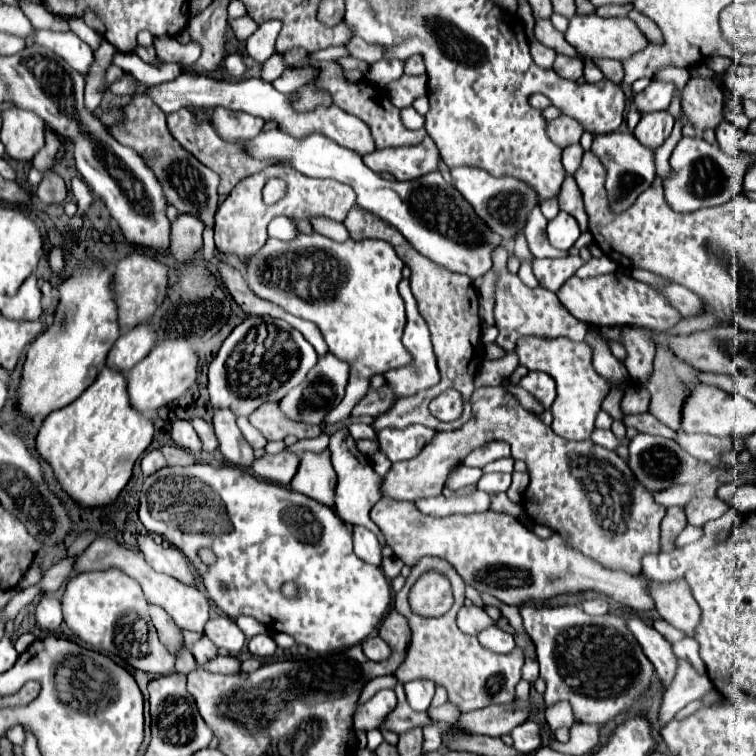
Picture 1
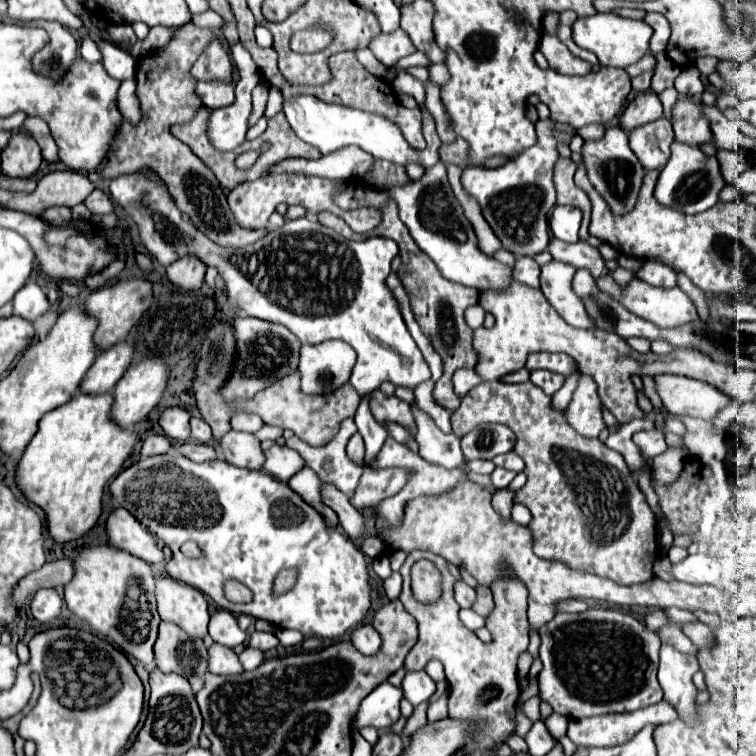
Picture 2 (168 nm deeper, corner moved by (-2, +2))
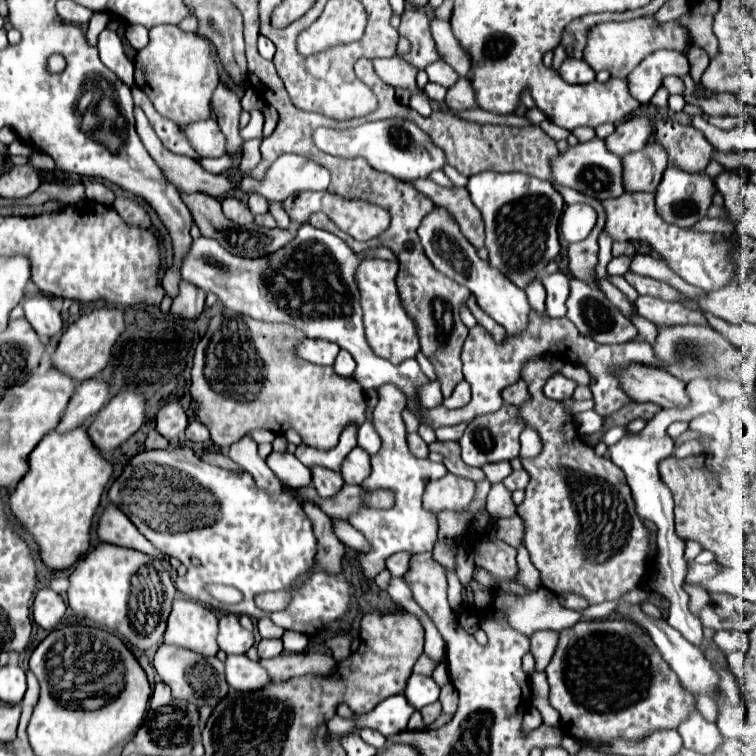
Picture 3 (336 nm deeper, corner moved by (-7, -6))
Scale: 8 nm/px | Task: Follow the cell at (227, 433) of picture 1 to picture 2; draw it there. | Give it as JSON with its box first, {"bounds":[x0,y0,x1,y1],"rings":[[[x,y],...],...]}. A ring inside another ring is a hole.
{"bounds":[221,430,263,470],"rings":[[[229,430],[221,438],[221,446],[229,452],[225,452],[225,460],[239,468],[249,470],[261,470],[263,466],[263,452],[259,446],[259,440],[253,434],[243,434],[237,430]]]}

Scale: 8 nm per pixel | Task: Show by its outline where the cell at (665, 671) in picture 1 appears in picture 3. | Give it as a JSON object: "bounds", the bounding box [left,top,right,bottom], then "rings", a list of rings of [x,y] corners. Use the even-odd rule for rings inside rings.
{"bounds":[678,712,720,754],"rings":[[[694,712],[678,726],[678,734],[684,740],[684,748],[700,754],[712,754],[712,734],[720,734],[720,730],[716,724],[706,722],[700,712]]]}

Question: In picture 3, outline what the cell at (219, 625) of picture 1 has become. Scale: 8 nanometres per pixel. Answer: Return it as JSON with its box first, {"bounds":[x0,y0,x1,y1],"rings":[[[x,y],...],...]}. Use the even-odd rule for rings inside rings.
{"bounds":[218,614,254,654],"rings":[[[222,614],[220,616],[220,632],[218,632],[218,646],[226,654],[244,654],[254,644],[254,634],[240,626],[236,614]]]}

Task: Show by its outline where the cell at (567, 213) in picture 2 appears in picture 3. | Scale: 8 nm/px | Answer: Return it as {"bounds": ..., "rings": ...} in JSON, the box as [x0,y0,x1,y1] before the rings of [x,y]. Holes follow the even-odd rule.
{"bounds":[560,204,596,244],"rings":[[[572,204],[564,208],[564,214],[560,218],[560,230],[562,236],[572,244],[584,240],[596,224],[596,210],[588,204]]]}

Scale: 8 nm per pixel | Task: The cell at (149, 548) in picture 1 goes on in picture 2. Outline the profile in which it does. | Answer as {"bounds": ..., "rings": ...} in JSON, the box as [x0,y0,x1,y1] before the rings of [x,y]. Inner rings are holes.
{"bounds":[107,508,165,564],"rings":[[[117,508],[107,518],[107,534],[113,546],[145,560],[147,564],[163,564],[165,554],[155,544],[155,536],[125,508]]]}

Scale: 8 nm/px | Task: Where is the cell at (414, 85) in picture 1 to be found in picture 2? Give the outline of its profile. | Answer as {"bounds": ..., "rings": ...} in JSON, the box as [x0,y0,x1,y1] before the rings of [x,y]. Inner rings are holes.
{"bounds":[429,64,449,84],"rings":[[[433,64],[431,68],[429,68],[429,80],[433,80],[435,84],[445,84],[449,78],[447,78],[449,74],[447,74],[447,68],[445,68],[445,64]]]}

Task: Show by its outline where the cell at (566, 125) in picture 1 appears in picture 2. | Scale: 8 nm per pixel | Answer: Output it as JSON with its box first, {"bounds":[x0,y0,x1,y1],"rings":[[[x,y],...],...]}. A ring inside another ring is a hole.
{"bounds":[461,118,573,256],"rings":[[[551,118],[537,120],[535,130],[539,136],[533,148],[527,148],[517,158],[509,160],[499,168],[465,168],[461,182],[463,188],[479,202],[485,220],[501,240],[503,248],[519,256],[535,256],[547,248],[547,214],[555,206],[555,184],[553,184],[553,166],[559,156],[557,146],[571,142],[573,134],[557,130]]]}

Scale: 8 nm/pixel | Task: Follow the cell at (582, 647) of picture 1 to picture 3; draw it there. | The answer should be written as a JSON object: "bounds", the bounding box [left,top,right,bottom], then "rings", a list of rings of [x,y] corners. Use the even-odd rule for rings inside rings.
{"bounds":[546,620,696,742],"rings":[[[580,620],[572,628],[560,632],[560,642],[552,662],[546,666],[550,684],[550,704],[560,714],[560,728],[564,734],[584,740],[630,740],[638,742],[662,728],[678,728],[692,712],[696,712],[696,698],[688,694],[678,676],[662,660],[650,636],[634,622],[612,620]]]}

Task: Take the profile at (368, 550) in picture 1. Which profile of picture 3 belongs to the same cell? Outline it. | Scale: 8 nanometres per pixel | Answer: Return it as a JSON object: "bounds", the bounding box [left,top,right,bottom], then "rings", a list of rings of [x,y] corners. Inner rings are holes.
{"bounds":[310,468,344,498],"rings":[[[310,468],[310,470],[312,470],[312,484],[322,498],[334,496],[344,484],[340,472],[328,472],[328,468]]]}

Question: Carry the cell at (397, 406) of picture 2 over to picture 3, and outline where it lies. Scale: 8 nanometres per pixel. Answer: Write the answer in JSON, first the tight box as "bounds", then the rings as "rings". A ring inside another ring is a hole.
{"bounds":[408,434,428,458],"rings":[[[408,434],[408,446],[410,446],[410,450],[412,450],[412,454],[414,456],[418,456],[418,458],[428,458],[428,444],[418,436],[418,434]]]}

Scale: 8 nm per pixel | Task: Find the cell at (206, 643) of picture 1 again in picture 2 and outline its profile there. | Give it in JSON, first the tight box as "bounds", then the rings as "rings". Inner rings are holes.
{"bounds":[207,644,243,674],"rings":[[[211,644],[207,648],[207,664],[209,664],[209,672],[213,674],[239,674],[243,672],[243,666],[237,660],[237,654],[221,644]]]}

